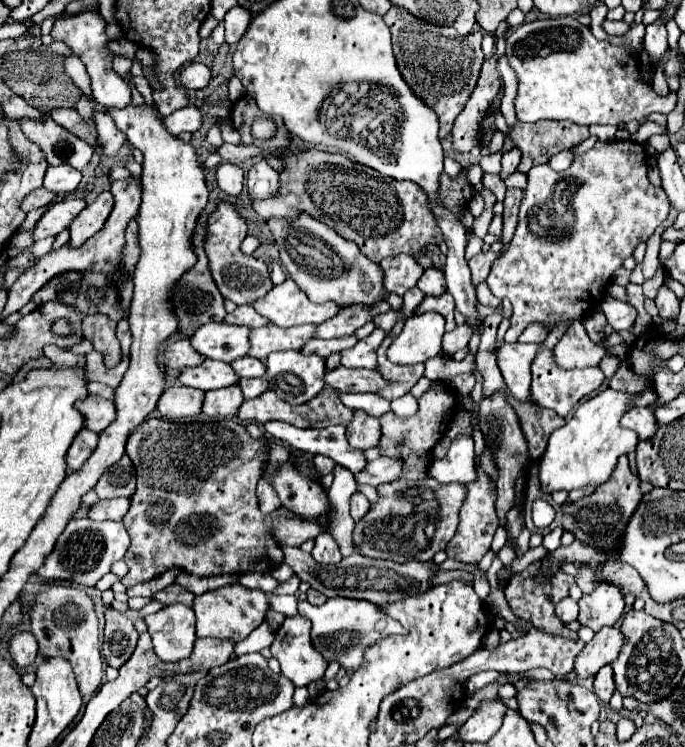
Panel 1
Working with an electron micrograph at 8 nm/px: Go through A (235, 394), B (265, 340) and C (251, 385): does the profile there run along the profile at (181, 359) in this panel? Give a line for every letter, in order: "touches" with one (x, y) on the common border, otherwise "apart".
A: apart
B: apart
C: apart

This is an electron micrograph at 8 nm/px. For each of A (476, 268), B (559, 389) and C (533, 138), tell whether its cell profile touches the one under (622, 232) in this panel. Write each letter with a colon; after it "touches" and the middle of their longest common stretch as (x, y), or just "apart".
A: touches (491, 266)
B: touches (569, 369)
C: touches (536, 164)

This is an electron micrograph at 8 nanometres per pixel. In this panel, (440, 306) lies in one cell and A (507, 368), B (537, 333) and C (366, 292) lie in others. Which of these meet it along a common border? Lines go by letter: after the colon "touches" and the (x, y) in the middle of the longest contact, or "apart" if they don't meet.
A: apart
B: apart
C: apart

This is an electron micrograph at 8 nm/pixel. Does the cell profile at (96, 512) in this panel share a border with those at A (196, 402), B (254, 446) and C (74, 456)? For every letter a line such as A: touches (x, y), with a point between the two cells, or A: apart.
A: apart
B: touches (128, 509)
C: apart

